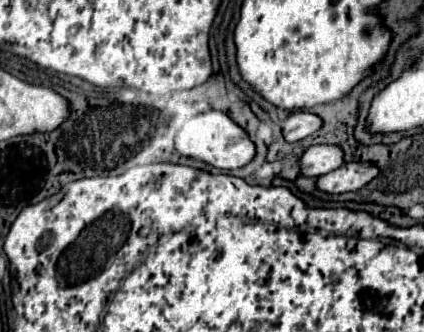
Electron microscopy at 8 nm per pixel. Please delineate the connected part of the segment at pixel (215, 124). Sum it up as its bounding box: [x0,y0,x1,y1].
[175,109,255,171]

